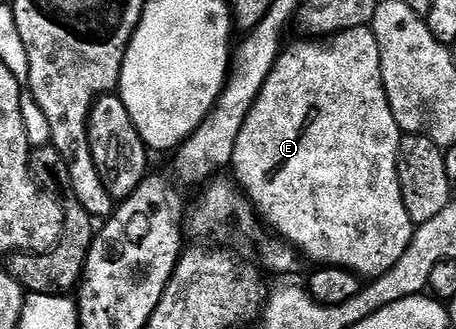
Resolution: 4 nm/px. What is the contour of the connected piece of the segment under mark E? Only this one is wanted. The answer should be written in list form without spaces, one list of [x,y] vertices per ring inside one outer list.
[[[359,26],[341,34],[331,35],[323,40],[300,41],[304,42],[296,42],[292,47],[289,45],[281,53],[280,59],[274,64],[274,68],[262,88],[262,92],[258,92],[258,100],[254,104],[254,108],[250,108],[250,112],[242,124],[242,132],[238,132],[230,170],[236,173],[234,175],[235,181],[254,207],[255,213],[263,221],[265,218],[276,229],[273,231],[285,242],[292,243],[309,263],[322,266],[341,266],[359,274],[364,280],[381,278],[383,274],[390,272],[390,268],[394,268],[394,264],[398,264],[398,260],[402,260],[402,252],[406,252],[412,239],[414,223],[410,220],[410,212],[406,212],[406,204],[402,200],[402,188],[398,180],[396,157],[402,131],[394,120],[394,112],[390,108],[386,96],[378,40],[368,26]]]

